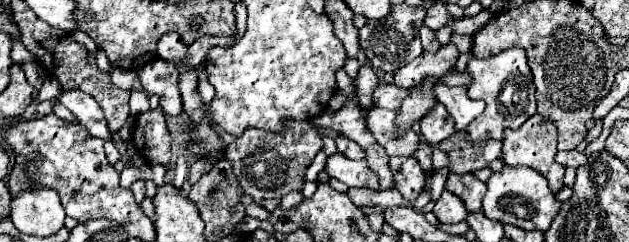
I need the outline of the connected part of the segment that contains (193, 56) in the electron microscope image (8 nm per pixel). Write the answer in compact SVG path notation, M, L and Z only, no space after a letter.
M201 36L201 38L197 38L197 40L187 48L187 58L185 58L185 62L187 62L189 66L193 66L193 68L199 68L199 66L205 62L205 58L207 58L207 54L209 54L209 50L211 50L213 46L227 46L233 38L235 38L235 36L231 36L231 38Z

